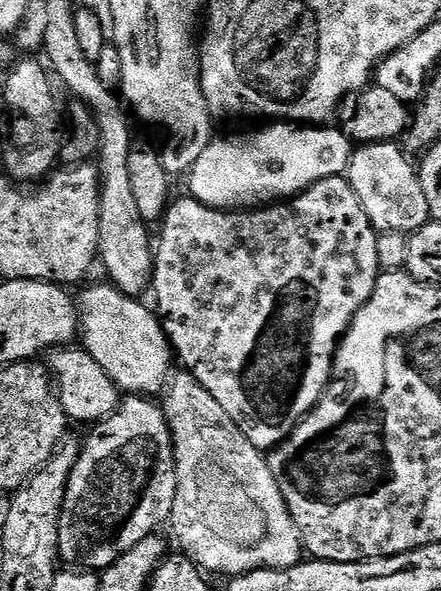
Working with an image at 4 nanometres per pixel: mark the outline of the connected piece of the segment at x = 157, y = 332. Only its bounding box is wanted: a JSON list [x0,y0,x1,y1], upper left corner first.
[79,283,175,395]

